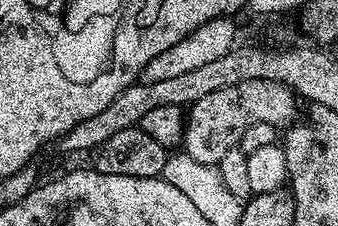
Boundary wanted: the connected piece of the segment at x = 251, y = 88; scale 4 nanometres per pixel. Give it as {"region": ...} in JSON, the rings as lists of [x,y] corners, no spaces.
{"region":[[[249,80],[236,82],[236,86],[224,86],[224,90],[204,94],[204,98],[189,105],[184,116],[185,132],[181,147],[192,158],[196,158],[196,162],[218,166],[228,150],[238,147],[248,126],[256,126],[256,122],[268,122],[268,126],[282,130],[293,125],[300,116],[298,104],[300,100],[295,92],[280,82]]]}

